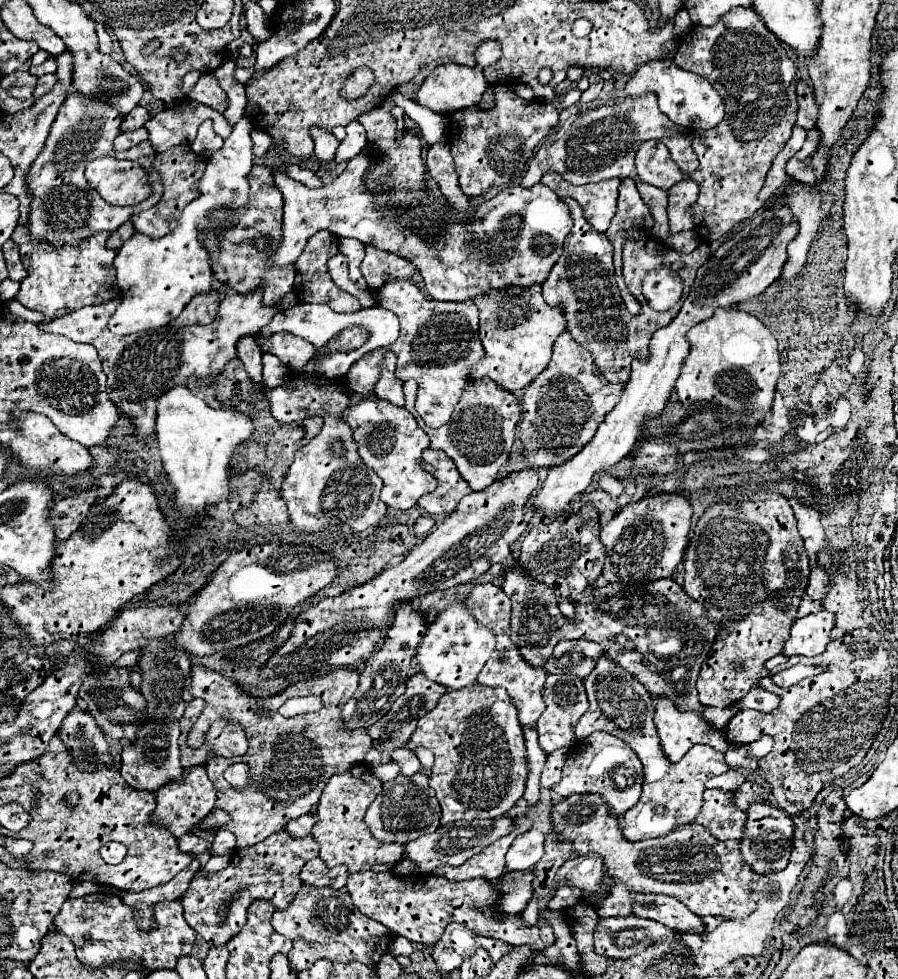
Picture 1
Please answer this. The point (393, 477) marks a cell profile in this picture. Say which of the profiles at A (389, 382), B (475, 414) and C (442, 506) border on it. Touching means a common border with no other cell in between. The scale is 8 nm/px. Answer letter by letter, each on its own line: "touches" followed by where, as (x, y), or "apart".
A: touches (387, 400)
B: touches (418, 424)
C: touches (431, 472)

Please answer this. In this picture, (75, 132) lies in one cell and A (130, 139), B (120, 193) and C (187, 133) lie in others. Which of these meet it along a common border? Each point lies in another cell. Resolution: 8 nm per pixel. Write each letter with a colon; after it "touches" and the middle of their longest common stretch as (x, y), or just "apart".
A: touches (128, 148)
B: touches (120, 159)
C: touches (151, 145)

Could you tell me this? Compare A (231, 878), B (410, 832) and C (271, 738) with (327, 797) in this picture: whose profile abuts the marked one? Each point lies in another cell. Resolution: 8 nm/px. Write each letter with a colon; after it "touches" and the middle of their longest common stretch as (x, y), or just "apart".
A: touches (316, 843)
B: touches (370, 830)
C: touches (329, 779)

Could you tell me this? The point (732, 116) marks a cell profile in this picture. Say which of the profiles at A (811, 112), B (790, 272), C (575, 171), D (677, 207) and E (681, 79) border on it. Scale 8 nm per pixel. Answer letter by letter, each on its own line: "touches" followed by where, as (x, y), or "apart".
A: touches (796, 101)
B: touches (771, 166)
C: touches (671, 158)
D: touches (695, 199)
E: touches (711, 86)

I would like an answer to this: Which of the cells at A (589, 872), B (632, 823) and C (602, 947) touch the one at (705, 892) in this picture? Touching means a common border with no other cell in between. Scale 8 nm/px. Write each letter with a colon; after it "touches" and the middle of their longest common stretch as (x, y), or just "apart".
A: touches (595, 854)
B: touches (650, 838)
C: touches (610, 916)

